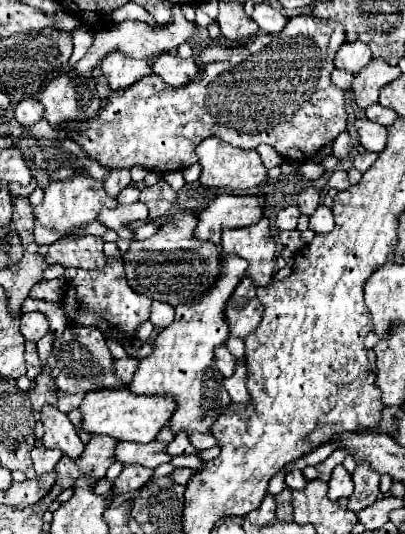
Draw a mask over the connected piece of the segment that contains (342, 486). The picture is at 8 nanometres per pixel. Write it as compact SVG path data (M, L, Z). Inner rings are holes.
M338 464L338 466L332 470L332 476L330 476L328 486L330 486L330 488L328 488L328 498L330 498L330 500L350 498L352 492L354 492L352 474L350 474L342 464Z

